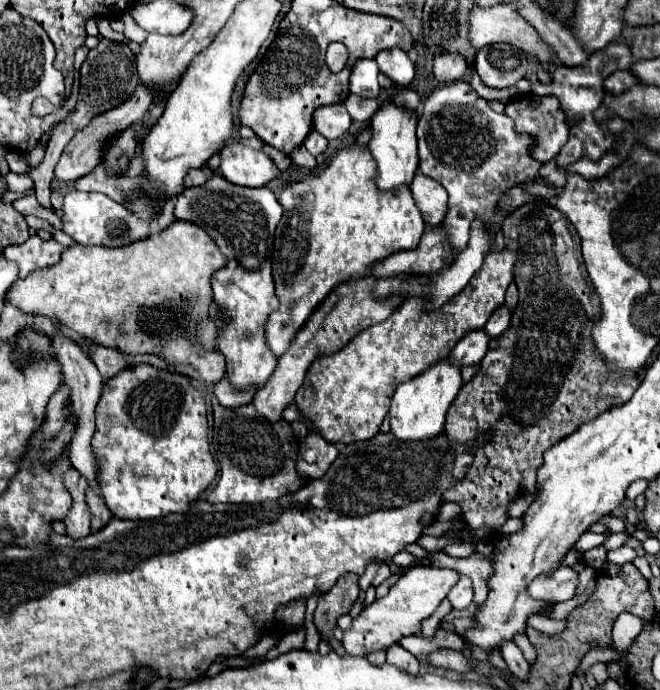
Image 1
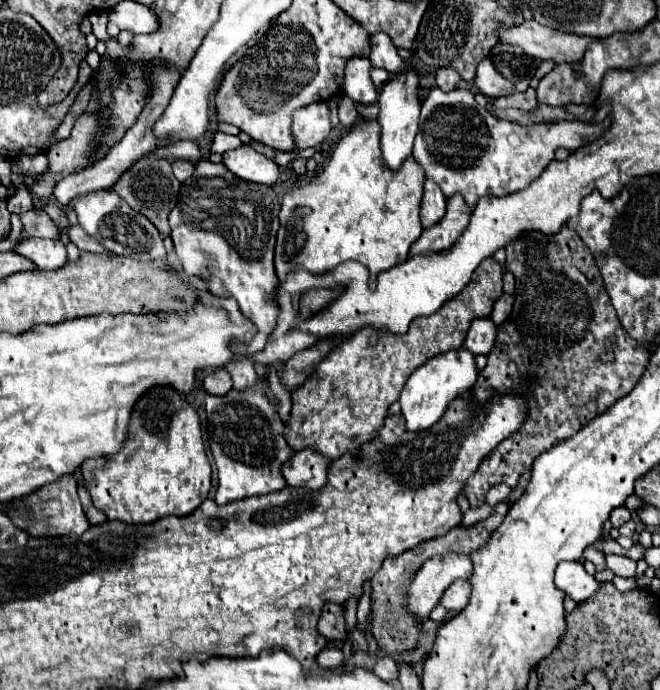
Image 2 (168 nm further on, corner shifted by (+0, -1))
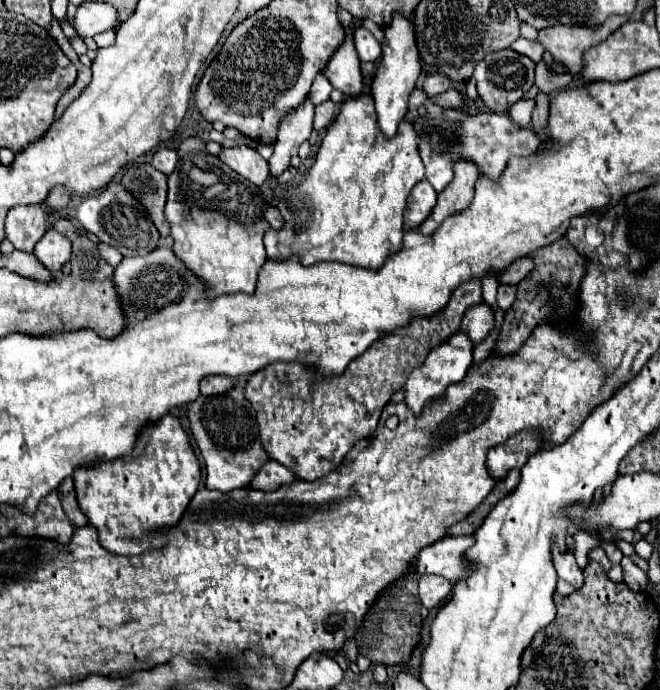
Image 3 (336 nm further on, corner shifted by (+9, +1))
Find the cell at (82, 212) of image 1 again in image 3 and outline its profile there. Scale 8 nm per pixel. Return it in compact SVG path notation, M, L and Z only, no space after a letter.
M110 182L106 188L102 188L98 196L86 196L76 206L76 218L88 232L96 234L100 242L118 248L124 256L144 256L156 248L160 238L142 206L138 206L138 202L134 202L134 198L116 182Z

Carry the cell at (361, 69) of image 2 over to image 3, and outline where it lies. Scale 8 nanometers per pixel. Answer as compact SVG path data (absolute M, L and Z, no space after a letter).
M346 30L346 42L340 46L338 52L334 52L334 58L330 58L324 70L324 76L330 80L330 84L336 90L344 92L344 96L348 98L360 96L364 88L360 74L360 58L358 52L354 50L352 32L354 30Z

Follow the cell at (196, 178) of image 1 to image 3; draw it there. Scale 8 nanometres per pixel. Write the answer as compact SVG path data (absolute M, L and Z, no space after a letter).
M168 148L158 150L152 158L152 164L158 166L158 170L162 170L164 174L172 174L176 168L176 162L178 162L178 154L174 150L168 150Z

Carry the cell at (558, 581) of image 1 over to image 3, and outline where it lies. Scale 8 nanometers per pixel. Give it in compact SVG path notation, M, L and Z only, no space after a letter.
M566 552L566 554L558 554L558 558L554 558L554 566L558 570L558 576L562 580L566 580L568 584L572 584L576 590L582 588L582 570L578 568L576 560L574 560L574 554L572 552Z

